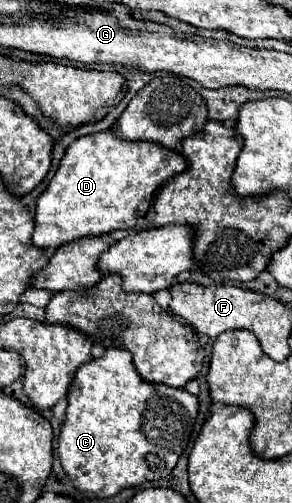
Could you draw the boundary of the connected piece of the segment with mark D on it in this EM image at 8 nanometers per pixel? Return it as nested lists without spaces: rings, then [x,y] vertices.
[[[112,129],[80,137],[66,149],[66,155],[54,179],[48,183],[46,191],[38,197],[36,215],[34,215],[36,229],[34,229],[32,243],[40,249],[48,249],[48,247],[56,249],[80,237],[106,235],[116,229],[134,229],[138,219],[148,213],[156,191],[170,177],[184,173],[186,169],[188,169],[188,161],[180,151],[174,149],[170,153],[170,149],[152,141],[128,141],[116,135]]]

